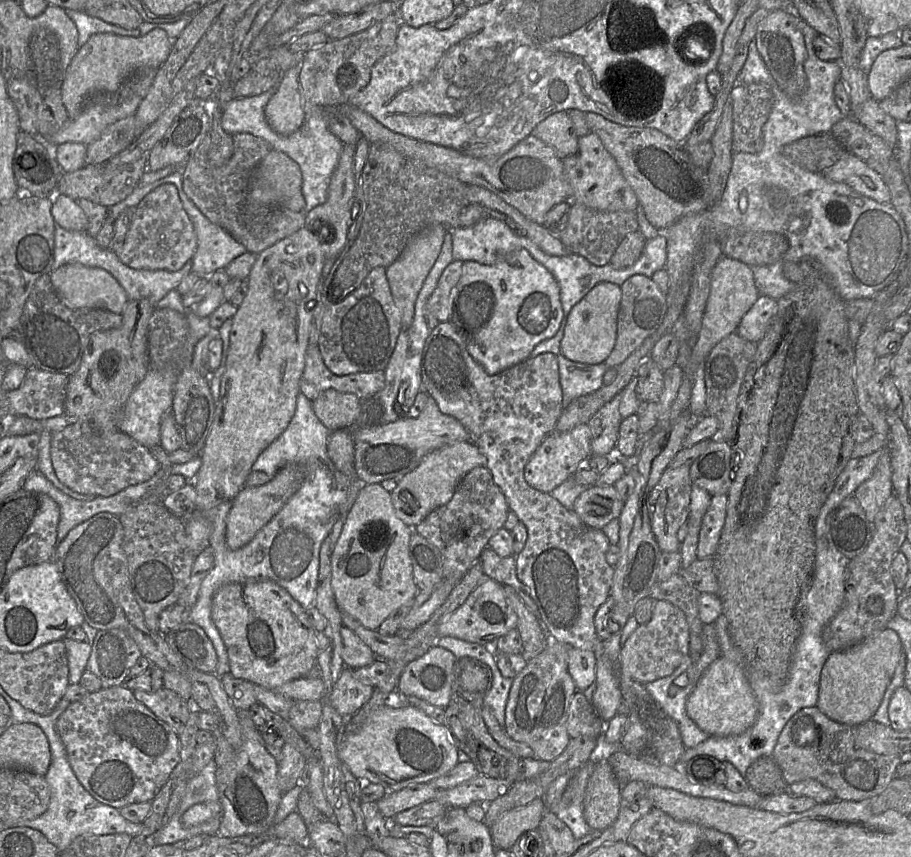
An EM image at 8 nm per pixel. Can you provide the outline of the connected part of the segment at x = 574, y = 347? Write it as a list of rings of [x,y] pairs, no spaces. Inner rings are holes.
[[[612,282],[596,284],[571,309],[561,340],[561,353],[574,362],[585,364],[605,362],[616,343],[621,298],[622,291],[619,285]]]

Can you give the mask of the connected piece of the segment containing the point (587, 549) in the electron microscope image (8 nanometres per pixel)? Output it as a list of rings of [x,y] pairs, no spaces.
[[[439,322],[426,339],[421,358],[421,380],[422,390],[435,400],[439,410],[458,420],[467,430],[469,441],[486,458],[485,467],[505,495],[510,511],[527,528],[525,546],[515,556],[517,577],[529,588],[547,635],[553,641],[571,648],[602,654],[604,645],[596,633],[595,615],[610,598],[614,568],[607,563],[605,557],[610,543],[602,530],[584,524],[572,509],[561,505],[549,493],[534,489],[524,477],[528,460],[543,439],[554,431],[563,411],[557,355],[542,353],[500,373],[488,375],[468,353],[464,339],[451,322]]]

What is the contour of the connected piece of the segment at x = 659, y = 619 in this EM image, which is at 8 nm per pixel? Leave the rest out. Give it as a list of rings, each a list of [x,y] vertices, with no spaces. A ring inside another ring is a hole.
[[[657,600],[651,620],[639,625],[621,649],[621,671],[634,680],[647,684],[670,676],[689,655],[689,628],[684,613],[668,601]]]

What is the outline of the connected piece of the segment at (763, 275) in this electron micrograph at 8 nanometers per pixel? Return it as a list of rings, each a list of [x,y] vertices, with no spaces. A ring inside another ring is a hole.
[[[778,262],[771,265],[751,267],[754,282],[760,295],[769,296],[778,300],[797,287],[782,277],[782,266],[783,265]]]

